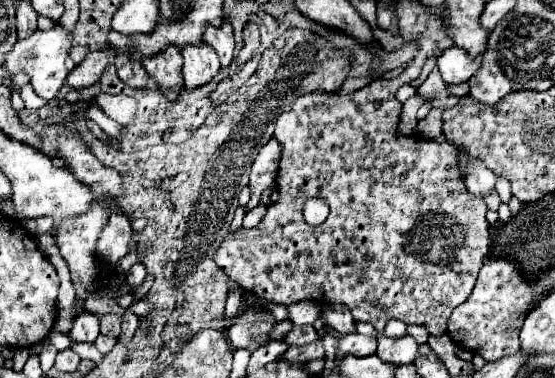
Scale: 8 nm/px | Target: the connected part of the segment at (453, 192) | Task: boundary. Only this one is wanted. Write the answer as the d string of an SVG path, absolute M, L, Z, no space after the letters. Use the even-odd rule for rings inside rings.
M401 76L393 78L393 80L379 78L373 84L361 88L353 94L337 94L337 92L333 92L333 94L303 94L283 108L281 116L275 122L275 138L283 146L281 166L279 166L279 174L277 174L279 200L267 208L267 214L257 228L253 228L253 230L241 228L239 232L235 232L233 236L227 236L223 240L221 248L215 254L215 262L229 278L237 280L245 290L255 292L257 296L261 296L269 302L275 302L275 304L289 306L289 304L295 304L301 300L315 300L315 302L323 300L323 304L337 304L339 302L351 310L351 314L357 322L371 322L377 332L383 332L385 324L391 318L397 318L405 324L425 326L431 336L439 336L439 334L447 332L447 320L449 320L451 312L469 298L469 294L475 286L479 268L483 266L483 258L489 254L489 242L491 242L489 240L489 222L485 220L487 204L483 198L473 196L465 188L463 178L461 178L459 156L451 144L447 144L447 142L437 144L431 140L421 140L415 136L405 138L405 136L397 134L399 106L403 106L403 104L395 98L395 92L401 86L403 86ZM309 198L323 198L331 206L329 218L319 226L309 226L303 220L301 210Z

